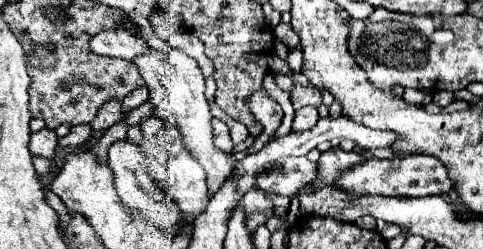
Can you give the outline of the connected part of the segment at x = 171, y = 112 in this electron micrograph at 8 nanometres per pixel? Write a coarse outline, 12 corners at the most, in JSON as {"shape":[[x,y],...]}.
{"shape":[[157,49],[133,63],[153,115],[179,127],[215,193],[237,169],[213,145],[197,61]]}

